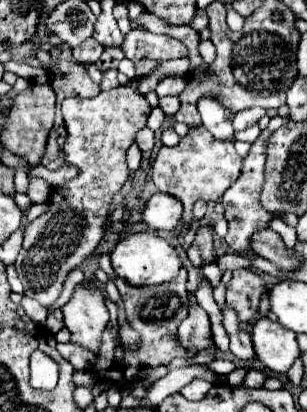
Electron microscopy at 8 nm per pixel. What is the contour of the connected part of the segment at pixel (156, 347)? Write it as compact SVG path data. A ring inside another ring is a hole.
M183 267L179 271L179 277L169 281L169 283L161 283L161 285L153 285L153 287L133 287L127 281L123 281L121 277L115 279L115 285L123 297L125 303L125 313L127 319L131 323L131 327L135 331L141 333L143 337L143 349L139 353L125 353L125 359L135 361L135 365L147 365L148 368L155 368L157 365L167 365L171 359L175 357L191 357L183 347L177 345L175 341L175 331L179 327L179 323L187 317L189 313L189 297L187 297L187 269Z

